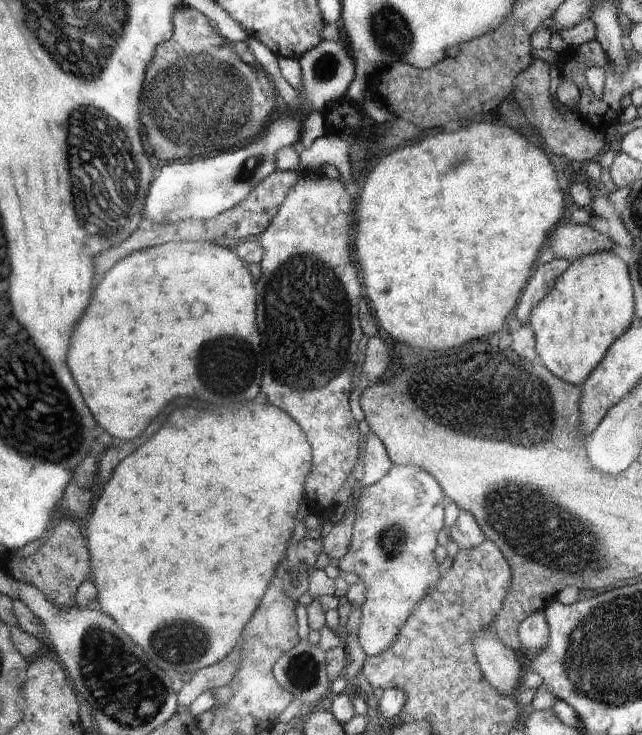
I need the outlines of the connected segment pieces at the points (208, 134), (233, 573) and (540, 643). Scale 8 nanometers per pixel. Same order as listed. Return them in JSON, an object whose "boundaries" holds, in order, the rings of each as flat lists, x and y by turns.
{"boundaries":[[[181,6,175,14,173,38,157,47,157,54,147,66,147,80,143,84,141,122,147,140,161,163,191,162,199,157,209,158,216,153,230,151,261,136,279,112,275,100,275,86,271,78,256,64,243,62,231,44,203,12]],[[251,402,251,404,239,404,239,406,233,406,233,408,215,408,215,410,199,410,199,408,179,408,171,414,169,422,159,430,159,434,155,434,147,444,143,444,137,452,133,452,131,456,127,456,115,470,111,482,107,484,101,500,97,500,97,510,93,512,91,520,89,520,88,527,85,528,86,538,88,539,88,547,90,548,90,554,92,558,92,568,95,576,95,586,99,592,98,600,96,605,105,614,109,614,115,622,119,624,119,628,131,636,131,640,135,640,135,644,138,644,151,656,151,660,168,672,171,676,178,672,181,674,195,674,197,670,205,668,206,666,211,666,221,662,221,660,227,658,234,651,235,646,241,644,242,636,246,630,246,626,250,623,253,618,255,611,258,610,258,605,262,602,263,597,266,595,267,589,276,581,275,572,279,568,279,564,286,556,286,550,289,544,293,543,293,529,295,528,295,523,299,520,307,506,306,502,306,486,309,480,309,475,311,474,311,468,313,468,313,448,309,438,307,438,306,432,303,432,303,428,299,426,298,421,295,422,295,418,291,418,287,412,283,412,282,408,277,408,277,406,269,406,269,408,263,408,263,405,259,406,257,402]],[[544,609,535,610,518,627,518,642,529,657,541,652,549,642,550,629,543,612]]]}

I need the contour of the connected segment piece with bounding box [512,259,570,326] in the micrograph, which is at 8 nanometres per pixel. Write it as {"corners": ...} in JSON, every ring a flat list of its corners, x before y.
{"corners":[[554,259,548,263,541,262,535,269,535,274,531,272,527,286,523,288,522,299,519,300,518,307,512,313,513,325,523,326,529,324,529,314,549,294,555,286,561,273,569,266,568,260]]}

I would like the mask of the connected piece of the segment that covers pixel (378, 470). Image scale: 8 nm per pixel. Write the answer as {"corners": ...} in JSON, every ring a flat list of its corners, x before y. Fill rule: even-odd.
{"corners":[[369,430,367,449,363,456,364,471,357,475,357,481,364,489,369,485,377,484,395,466,391,460,383,440]]}

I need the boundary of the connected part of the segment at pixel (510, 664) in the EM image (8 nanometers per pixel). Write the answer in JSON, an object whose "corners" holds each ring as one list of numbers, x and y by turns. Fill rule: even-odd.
{"corners":[[483,630,481,634,477,634,473,644,491,688,499,696,514,700,513,692,521,684,523,670,519,668,513,651,505,648,505,644,501,646,493,630]]}

